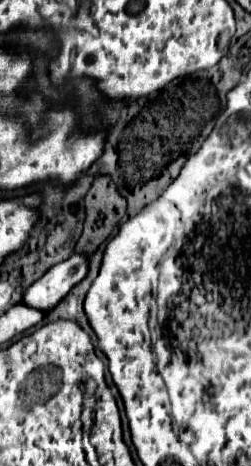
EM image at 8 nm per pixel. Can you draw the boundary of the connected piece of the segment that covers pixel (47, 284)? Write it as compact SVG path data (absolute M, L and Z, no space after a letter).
M73 251L69 259L53 265L39 281L35 281L23 295L23 303L41 311L53 309L73 285L77 285L89 271L89 257Z

